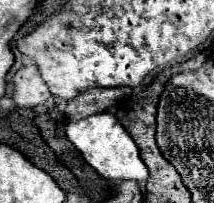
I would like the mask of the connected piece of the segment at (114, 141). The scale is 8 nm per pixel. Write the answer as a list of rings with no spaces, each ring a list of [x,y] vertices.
[[[96,113],[86,119],[74,121],[66,125],[68,139],[76,145],[88,165],[92,165],[104,179],[134,179],[144,183],[148,179],[148,167],[140,159],[138,145],[130,137],[130,133],[118,123],[118,119],[110,113]]]

